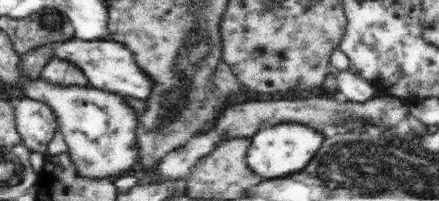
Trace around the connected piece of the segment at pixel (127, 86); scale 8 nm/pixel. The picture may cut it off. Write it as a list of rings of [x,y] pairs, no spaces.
[[[74,39],[57,43],[54,47],[53,58],[60,58],[74,63],[87,77],[89,85],[104,89],[124,97],[134,97],[138,100],[148,100],[148,76],[144,76],[133,59],[132,51],[124,44],[116,41],[106,40],[80,40]]]

